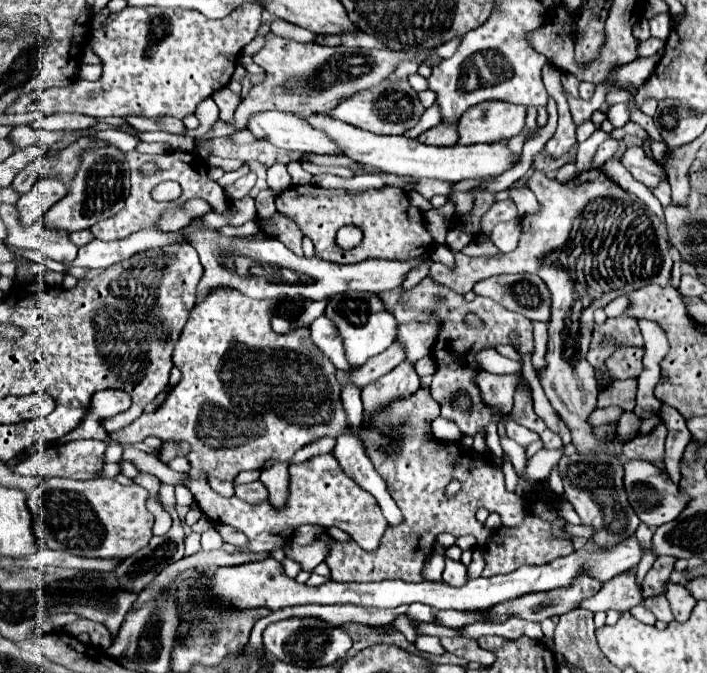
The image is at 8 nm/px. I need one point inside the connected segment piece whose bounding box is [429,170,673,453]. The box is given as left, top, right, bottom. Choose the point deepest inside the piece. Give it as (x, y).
(590, 235)

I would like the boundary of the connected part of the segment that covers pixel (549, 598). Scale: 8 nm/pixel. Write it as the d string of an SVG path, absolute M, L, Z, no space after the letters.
M581 575L573 587L559 587L557 591L543 591L537 595L523 595L521 599L513 599L513 603L497 603L497 607L485 609L485 615L489 619L483 619L485 623L505 623L511 617L527 619L541 623L543 619L551 619L555 615L563 615L565 611L575 609L583 599L593 597L603 583L597 583L597 579L589 579L587 575Z

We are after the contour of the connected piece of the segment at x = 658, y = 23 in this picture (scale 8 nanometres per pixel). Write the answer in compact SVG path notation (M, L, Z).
M663 13L663 15L657 15L649 21L651 37L657 37L657 39L667 39L669 31L671 31L671 19L669 19L669 13Z

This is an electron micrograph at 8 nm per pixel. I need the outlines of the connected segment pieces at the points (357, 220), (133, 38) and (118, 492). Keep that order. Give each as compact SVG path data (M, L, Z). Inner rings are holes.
M293 185L277 195L275 205L279 213L297 221L303 235L313 241L315 255L333 263L359 263L365 259L405 261L425 255L427 247L433 243L429 231L425 229L421 211L409 203L407 193L399 187L347 191L323 189L317 185ZM343 225L357 225L365 229L363 241L349 251L343 251L335 243L335 233Z
M245 3L245 7L237 7L237 11L231 11L227 17L223 19L207 19L205 15L201 15L199 11L193 11L193 9L161 9L161 7L127 7L119 13L111 13L107 17L107 21L99 27L99 29L93 29L91 31L91 37L89 37L89 47L93 49L93 53L101 59L103 63L103 75L99 81L73 81L69 87L53 87L53 89L43 89L43 91L35 91L35 93L29 93L29 95L21 95L21 99L15 101L15 107L9 109L9 113L29 113L29 111L41 111L43 115L53 115L53 113L83 113L83 115L93 115L93 117L131 117L131 115L137 115L137 117L149 117L149 119L157 119L157 117L175 117L175 119L185 119L189 115L195 113L197 105L211 97L215 91L223 89L229 81L231 81L231 75L235 71L235 63L239 59L239 53L241 49L251 43L251 39L255 37L259 25L261 25L261 7L253 7L253 3Z
M55 477L29 491L27 503L41 547L91 559L125 559L141 551L153 537L153 515L147 511L145 499L147 491L143 487L125 487L115 479L75 481Z

